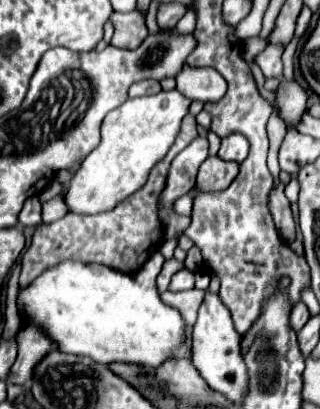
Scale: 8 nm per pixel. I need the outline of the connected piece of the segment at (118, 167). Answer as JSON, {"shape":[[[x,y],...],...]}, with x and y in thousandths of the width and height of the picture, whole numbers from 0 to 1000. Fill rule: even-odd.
{"shape":[[[500,222],[469,237],[400,242],[388,257],[338,276],[319,301],[319,345],[313,355],[256,394],[250,413],[231,423],[213,472],[206,506],[225,521],[300,526],[350,516],[369,491],[388,491],[406,472],[450,457],[475,408],[513,389],[538,359],[563,296],[588,276],[594,242],[544,222]]]}

